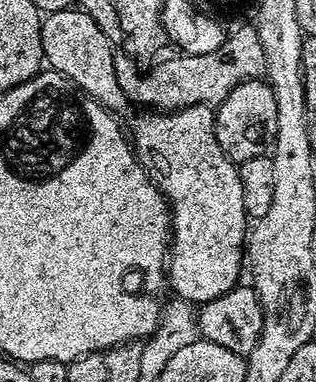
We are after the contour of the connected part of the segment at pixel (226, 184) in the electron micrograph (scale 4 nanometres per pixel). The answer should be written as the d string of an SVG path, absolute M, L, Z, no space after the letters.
M191 105L185 109L147 112L136 113L126 121L126 132L140 166L168 199L172 228L166 262L167 284L171 292L184 301L213 301L218 299L218 295L226 295L241 284L240 268L243 270L246 265L245 245L250 232L250 218L242 203L240 170L237 162L230 160L218 143L216 119L209 106Z

